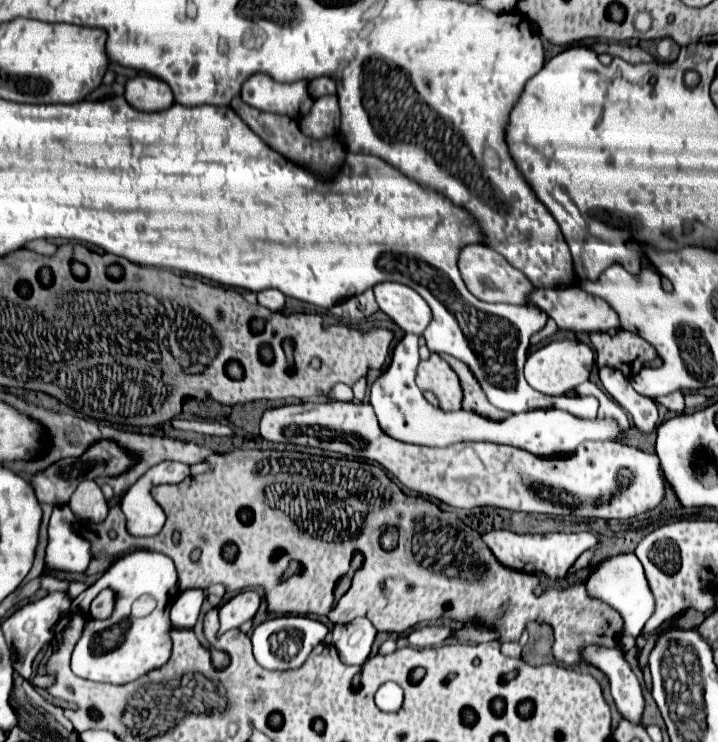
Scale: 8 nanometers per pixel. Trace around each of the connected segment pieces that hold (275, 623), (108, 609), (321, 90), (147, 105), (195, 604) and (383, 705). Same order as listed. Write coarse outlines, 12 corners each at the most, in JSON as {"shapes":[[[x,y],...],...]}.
{"shapes":[[[305,616],[271,618],[251,634],[267,670],[297,670],[329,634]],[[103,590],[91,602],[91,616],[103,620],[113,614],[115,592]],[[321,76],[311,80],[313,98],[337,92],[333,78]],[[151,76],[125,84],[127,102],[143,112],[173,104],[169,84]],[[185,590],[173,602],[175,628],[193,628],[203,590]],[[383,684],[375,704],[383,712],[395,712],[403,704],[397,684]]]}

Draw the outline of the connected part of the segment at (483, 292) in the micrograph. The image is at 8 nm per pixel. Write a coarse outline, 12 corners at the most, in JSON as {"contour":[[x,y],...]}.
{"contour":[[467,246],[459,270],[483,302],[527,304],[535,286],[489,246]]}

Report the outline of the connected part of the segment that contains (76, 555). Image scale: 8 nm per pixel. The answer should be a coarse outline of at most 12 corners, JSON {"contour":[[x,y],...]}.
{"contour":[[69,506],[53,508],[45,570],[87,570],[89,542]]}

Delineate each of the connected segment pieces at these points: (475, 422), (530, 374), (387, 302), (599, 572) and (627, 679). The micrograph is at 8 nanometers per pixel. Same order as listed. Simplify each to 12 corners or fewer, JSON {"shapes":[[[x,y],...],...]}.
{"shapes":[[[531,410],[501,422],[445,412],[445,440],[485,440],[567,456],[585,440],[619,440],[613,420]],[[553,340],[529,354],[525,380],[547,396],[589,380],[593,350]],[[381,282],[379,308],[405,332],[421,336],[433,314],[409,286]],[[634,552],[599,562],[585,584],[623,620],[649,620],[653,592]],[[621,646],[583,648],[583,660],[611,682],[625,720],[639,722],[641,684]]]}

